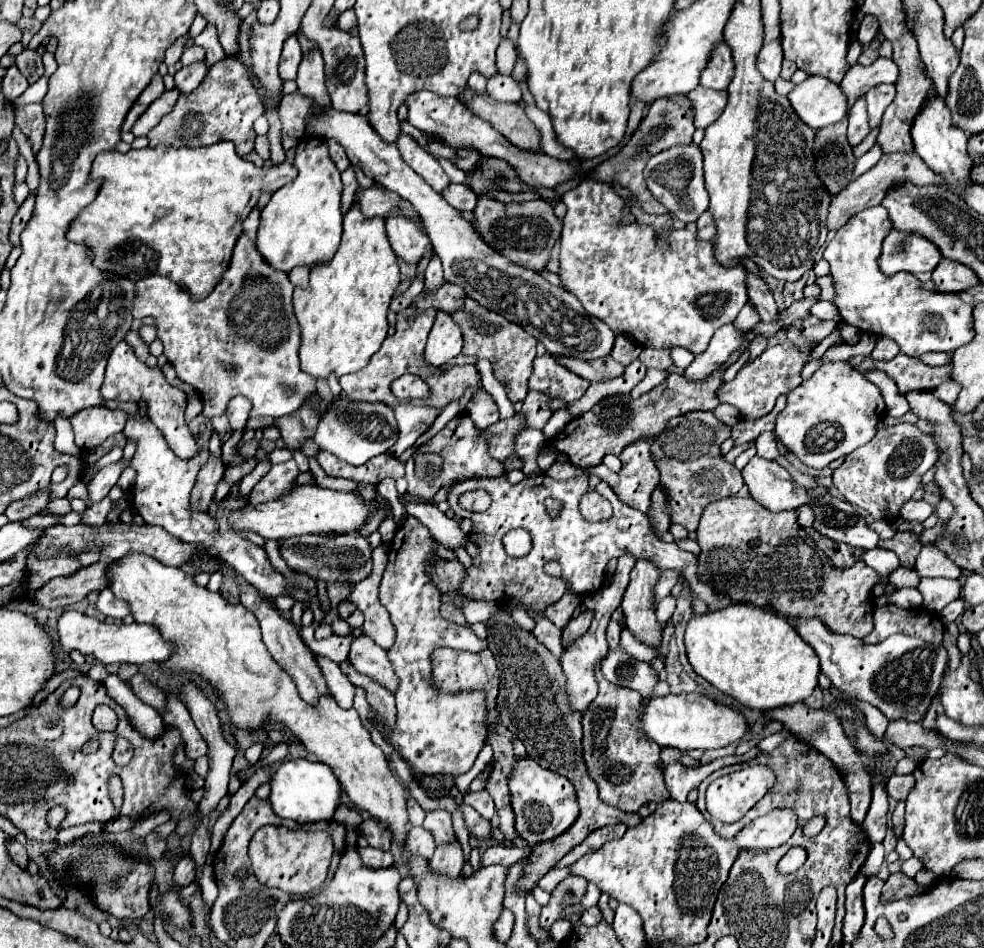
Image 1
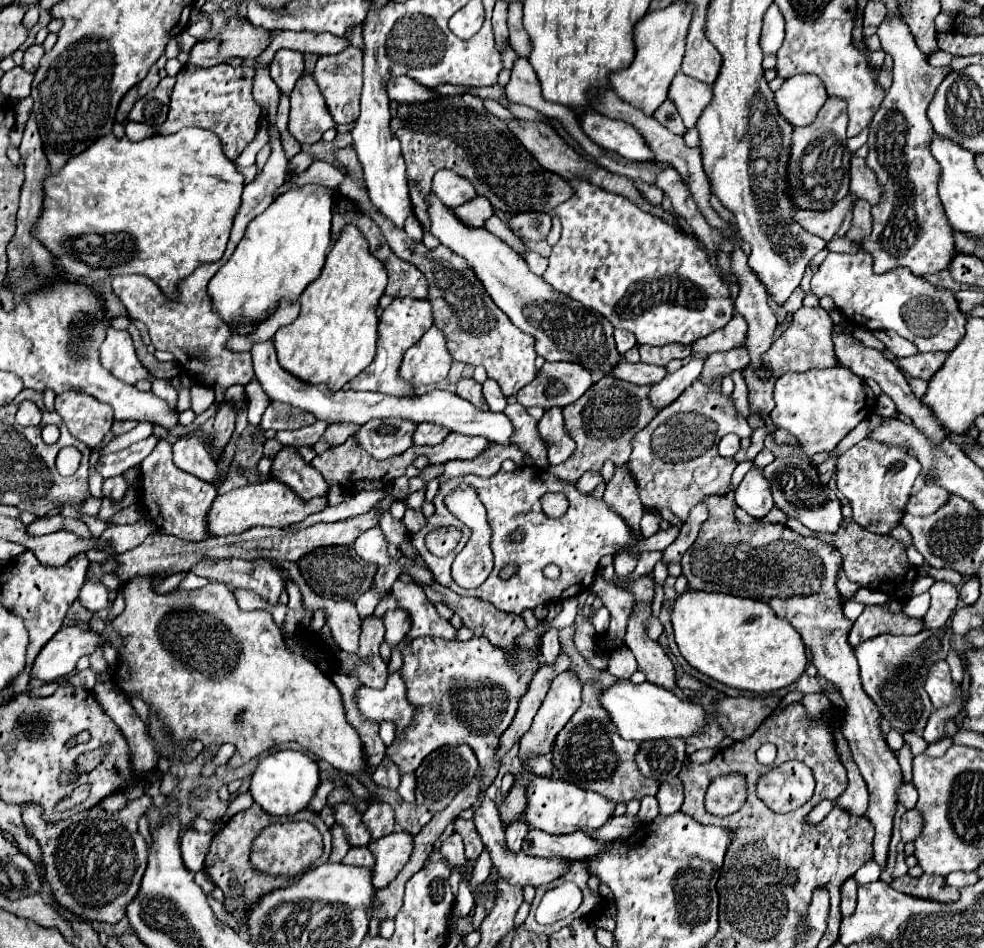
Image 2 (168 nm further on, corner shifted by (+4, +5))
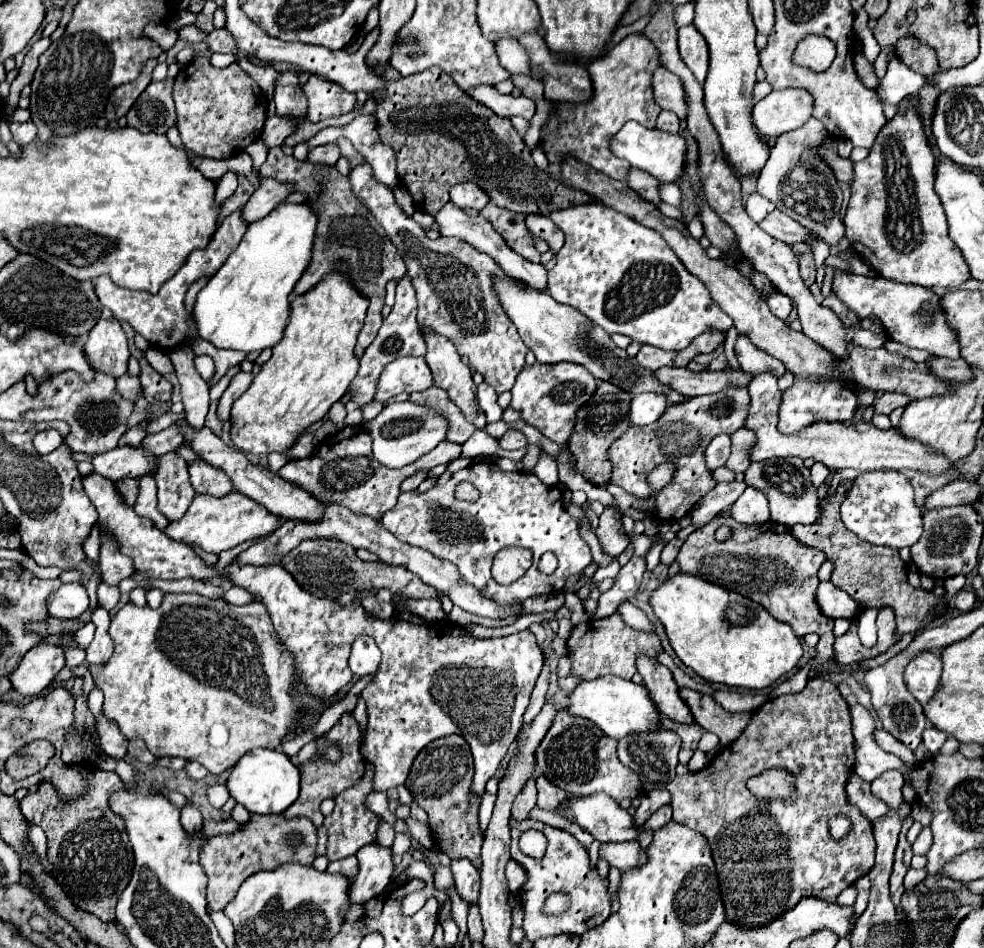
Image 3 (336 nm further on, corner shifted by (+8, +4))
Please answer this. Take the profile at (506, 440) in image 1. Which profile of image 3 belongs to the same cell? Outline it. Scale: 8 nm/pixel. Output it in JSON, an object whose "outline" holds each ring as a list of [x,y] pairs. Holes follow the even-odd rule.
{"outline":[[[346,426],[340,432],[336,432],[330,440],[324,440],[312,456],[302,458],[302,460],[292,460],[286,466],[282,466],[278,476],[298,484],[302,490],[306,490],[310,496],[314,496],[322,504],[340,504],[340,506],[352,510],[354,514],[364,514],[364,516],[372,516],[372,518],[380,520],[384,516],[382,508],[392,508],[396,504],[396,498],[400,492],[400,482],[404,478],[408,478],[410,474],[414,474],[422,468],[430,470],[438,464],[448,464],[454,458],[458,458],[460,452],[462,452],[460,444],[440,442],[432,452],[424,454],[416,462],[412,462],[404,468],[398,468],[398,470],[390,470],[372,456],[368,432],[362,426],[358,426],[358,428]]]}

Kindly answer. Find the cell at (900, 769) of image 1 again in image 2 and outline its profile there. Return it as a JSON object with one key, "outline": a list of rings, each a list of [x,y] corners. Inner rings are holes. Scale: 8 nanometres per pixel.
{"outline":[[[944,737],[944,739],[936,741],[936,743],[932,743],[932,745],[924,751],[924,755],[928,755],[928,757],[940,757],[948,747],[950,747],[950,739]]]}

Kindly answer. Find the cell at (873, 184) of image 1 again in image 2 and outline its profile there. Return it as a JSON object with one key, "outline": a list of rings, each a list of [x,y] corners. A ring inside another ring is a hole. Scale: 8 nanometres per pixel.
{"outline":[[[848,193],[844,199],[836,201],[832,205],[832,209],[828,209],[828,211],[814,211],[814,209],[796,211],[794,221],[800,223],[806,231],[822,237],[824,241],[830,241],[838,233],[844,217],[846,217],[846,213],[854,207],[856,201],[858,199],[852,193]]]}

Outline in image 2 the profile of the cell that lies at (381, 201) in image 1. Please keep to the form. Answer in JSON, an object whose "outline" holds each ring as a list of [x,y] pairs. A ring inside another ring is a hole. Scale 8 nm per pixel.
{"outline":[[[314,161],[304,173],[292,175],[290,181],[276,191],[276,195],[284,193],[290,185],[306,185],[306,183],[318,183],[318,185],[324,185],[324,187],[338,189],[342,185],[344,177],[346,177],[346,173],[340,171],[338,167],[334,167],[334,165],[326,163],[326,161]]]}

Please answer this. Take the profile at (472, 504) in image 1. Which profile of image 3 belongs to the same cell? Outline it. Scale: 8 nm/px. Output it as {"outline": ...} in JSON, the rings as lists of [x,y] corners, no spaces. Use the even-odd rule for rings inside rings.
{"outline":[[[602,382],[598,386],[596,394],[592,396],[592,400],[588,404],[584,404],[584,408],[580,408],[580,412],[578,412],[576,428],[574,428],[572,436],[570,436],[568,448],[578,460],[578,464],[576,464],[578,472],[588,482],[592,482],[596,486],[604,486],[608,482],[610,468],[612,468],[608,464],[608,448],[610,448],[610,444],[630,428],[630,424],[628,424],[630,400],[632,400],[632,394],[616,388],[614,384]]]}

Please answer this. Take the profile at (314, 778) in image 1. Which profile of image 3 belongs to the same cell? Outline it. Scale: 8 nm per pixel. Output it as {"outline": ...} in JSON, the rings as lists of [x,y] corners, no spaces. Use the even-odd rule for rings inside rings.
{"outline":[[[254,748],[234,764],[226,788],[230,796],[252,814],[282,814],[298,798],[300,770],[278,750]]]}

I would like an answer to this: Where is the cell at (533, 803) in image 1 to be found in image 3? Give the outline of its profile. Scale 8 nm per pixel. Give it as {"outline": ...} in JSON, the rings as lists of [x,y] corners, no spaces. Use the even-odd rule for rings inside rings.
{"outline":[[[580,796],[566,802],[566,816],[590,832],[602,844],[606,842],[628,842],[638,838],[634,818],[622,810],[610,796]]]}

